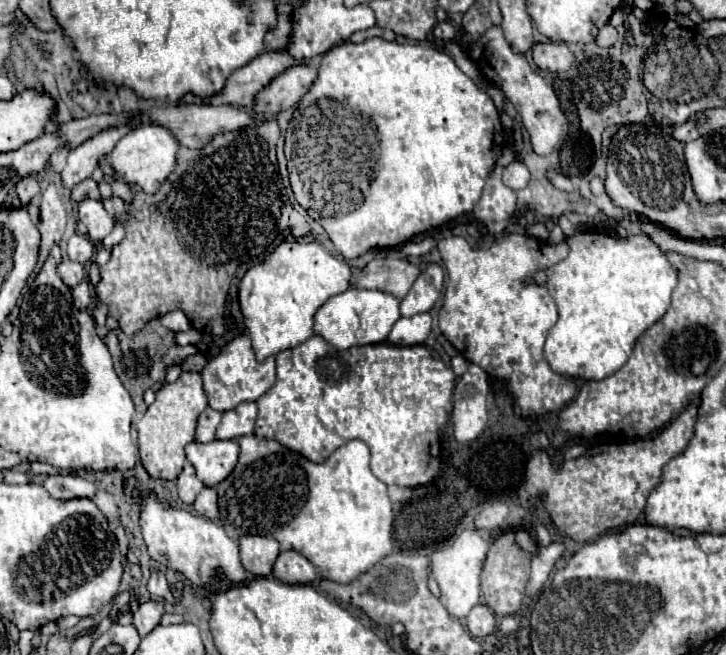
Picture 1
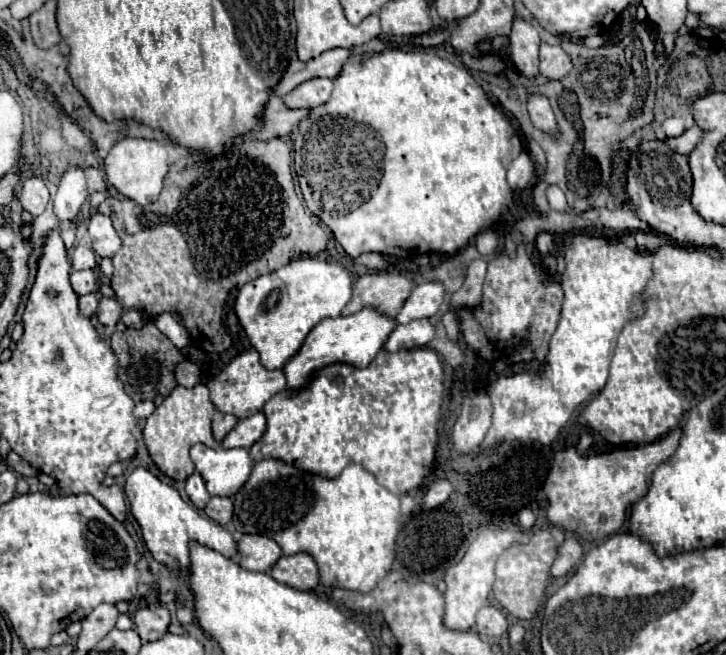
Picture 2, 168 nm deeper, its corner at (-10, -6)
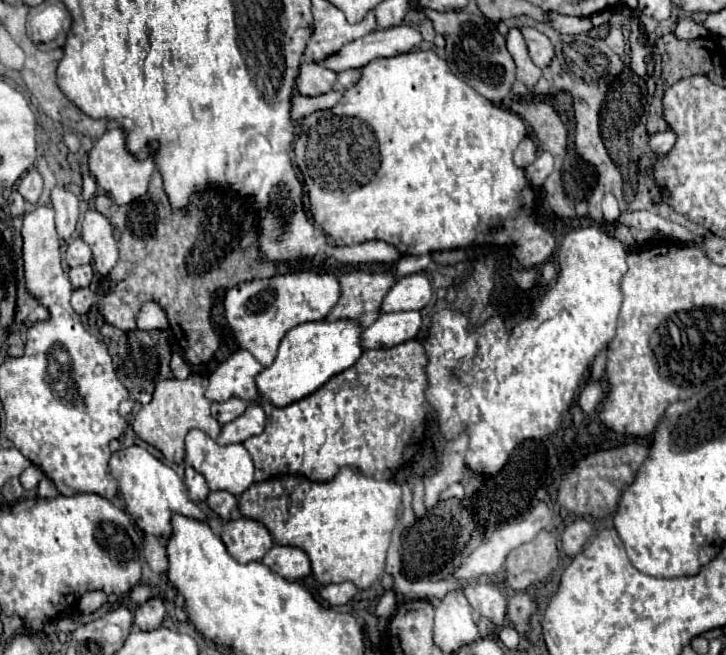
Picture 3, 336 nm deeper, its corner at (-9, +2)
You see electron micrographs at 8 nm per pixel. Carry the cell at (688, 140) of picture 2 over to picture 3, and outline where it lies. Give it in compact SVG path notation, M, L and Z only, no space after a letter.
M665 130L649 138L649 146L655 156L665 156L675 146L675 142L677 142L677 134L673 130Z

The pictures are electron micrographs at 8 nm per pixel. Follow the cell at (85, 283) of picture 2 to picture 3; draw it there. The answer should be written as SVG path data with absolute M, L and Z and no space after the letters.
M91 264L71 268L69 270L69 280L71 280L73 288L85 288L85 286L89 286L93 282L93 268L91 268Z

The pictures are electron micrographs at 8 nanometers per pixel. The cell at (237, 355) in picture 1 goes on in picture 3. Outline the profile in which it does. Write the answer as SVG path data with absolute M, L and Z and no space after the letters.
M237 350L209 376L205 396L213 402L225 402L235 396L245 402L253 402L259 398L255 376L261 370L263 366L247 350Z

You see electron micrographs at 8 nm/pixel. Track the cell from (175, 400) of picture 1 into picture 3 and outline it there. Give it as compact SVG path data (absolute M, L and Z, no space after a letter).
M191 374L187 380L163 380L155 386L153 400L139 410L135 416L135 432L141 440L147 444L155 446L169 464L181 464L185 460L185 436L189 430L199 428L213 440L217 440L221 426L219 422L211 416L211 402L205 398L205 388L207 388L207 378L199 374Z

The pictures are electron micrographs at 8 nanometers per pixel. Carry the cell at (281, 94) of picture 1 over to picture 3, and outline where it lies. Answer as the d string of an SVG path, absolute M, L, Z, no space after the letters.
M305 62L299 68L299 76L295 80L295 90L303 96L319 96L331 90L337 74L319 66L317 62Z

